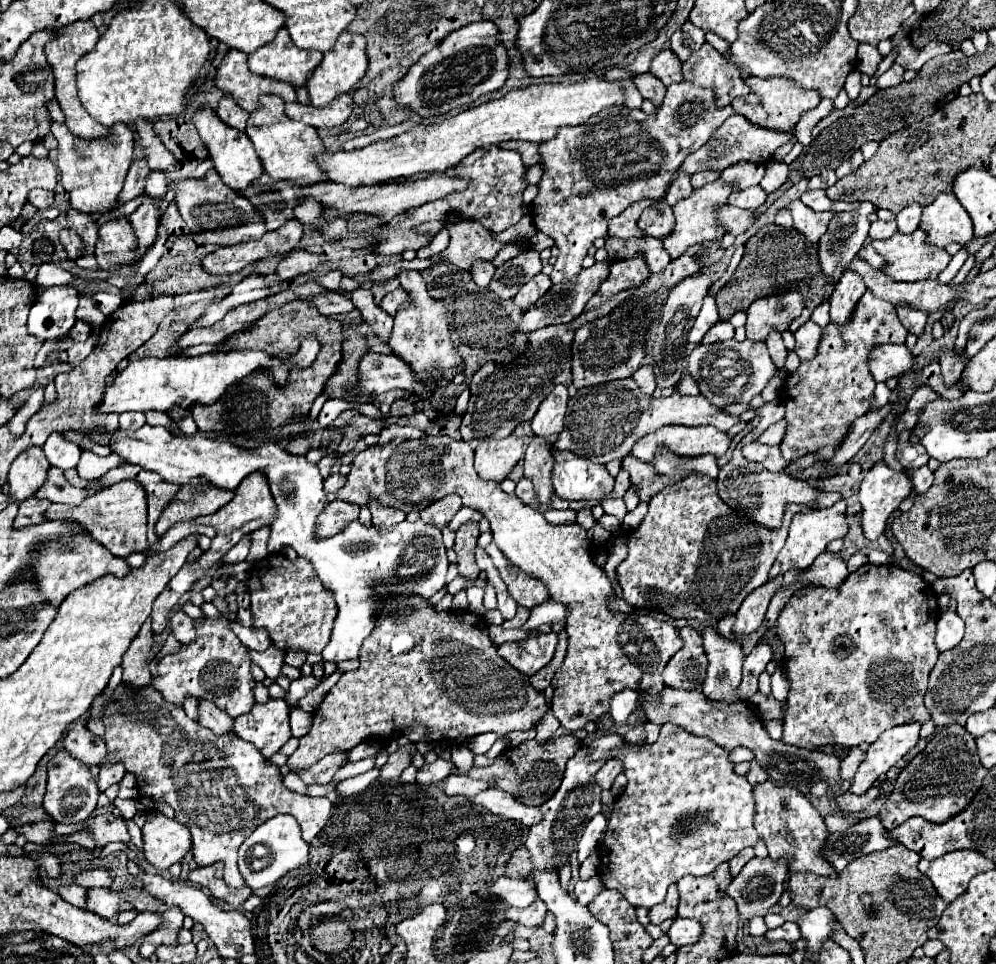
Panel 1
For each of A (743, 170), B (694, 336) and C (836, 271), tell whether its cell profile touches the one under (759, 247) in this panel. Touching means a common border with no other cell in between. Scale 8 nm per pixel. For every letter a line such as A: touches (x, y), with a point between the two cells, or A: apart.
A: apart
B: touches (717, 309)
C: touches (820, 268)

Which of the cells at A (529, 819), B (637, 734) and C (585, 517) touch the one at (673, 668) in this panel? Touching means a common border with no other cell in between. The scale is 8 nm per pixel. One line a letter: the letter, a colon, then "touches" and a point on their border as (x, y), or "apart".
A: apart
B: apart
C: apart

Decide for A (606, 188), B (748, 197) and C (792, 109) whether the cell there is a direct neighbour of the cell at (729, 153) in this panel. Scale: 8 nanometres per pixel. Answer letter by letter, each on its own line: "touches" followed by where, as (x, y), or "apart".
A: touches (705, 141)
B: apart
C: touches (761, 126)

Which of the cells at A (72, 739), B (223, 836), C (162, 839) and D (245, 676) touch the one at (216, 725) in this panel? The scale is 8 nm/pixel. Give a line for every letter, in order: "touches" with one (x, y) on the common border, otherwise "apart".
A: apart
B: touches (213, 731)
C: apart
D: touches (218, 707)

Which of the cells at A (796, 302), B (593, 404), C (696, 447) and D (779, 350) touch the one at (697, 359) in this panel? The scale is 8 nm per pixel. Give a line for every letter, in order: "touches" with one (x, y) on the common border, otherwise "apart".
A: touches (755, 340)
B: touches (709, 401)
C: apart
D: touches (769, 355)

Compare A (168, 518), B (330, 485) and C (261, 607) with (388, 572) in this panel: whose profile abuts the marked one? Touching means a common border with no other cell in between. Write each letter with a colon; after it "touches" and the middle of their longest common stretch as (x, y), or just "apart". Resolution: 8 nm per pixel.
A: touches (209, 484)
B: touches (323, 487)
C: touches (329, 590)

